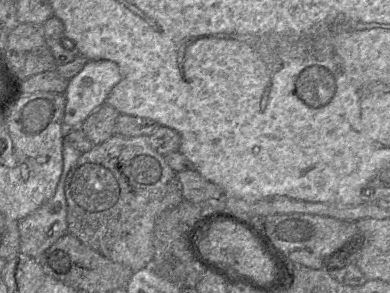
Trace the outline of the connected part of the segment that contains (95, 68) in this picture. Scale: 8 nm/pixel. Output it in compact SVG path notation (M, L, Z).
M110 60L88 61L83 69L69 80L63 124L66 129L80 127L86 118L106 103L106 99L122 79L120 67Z

